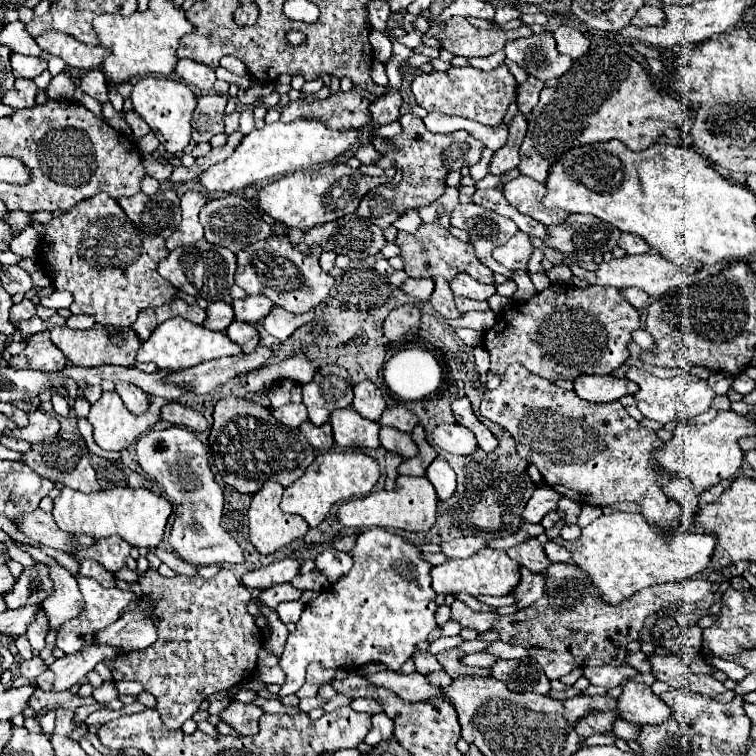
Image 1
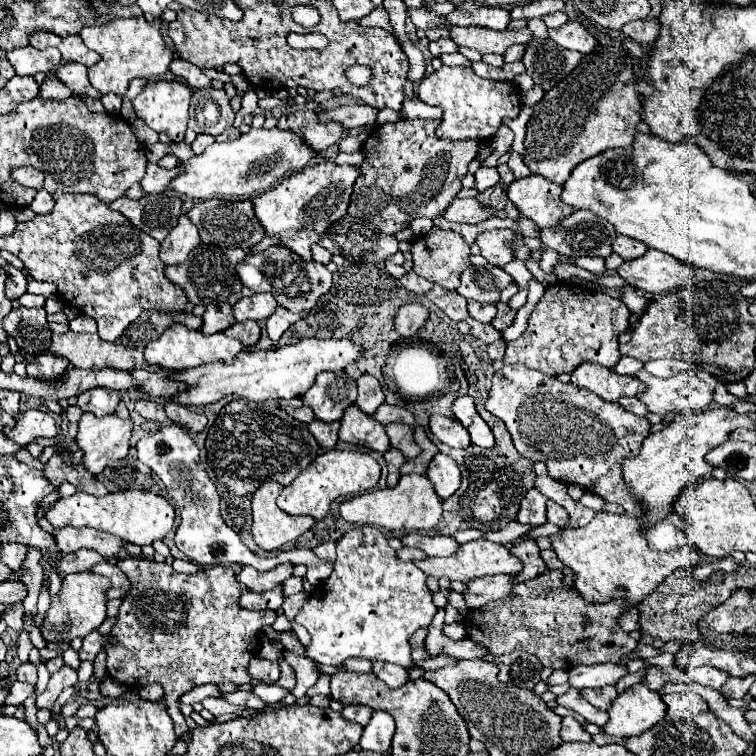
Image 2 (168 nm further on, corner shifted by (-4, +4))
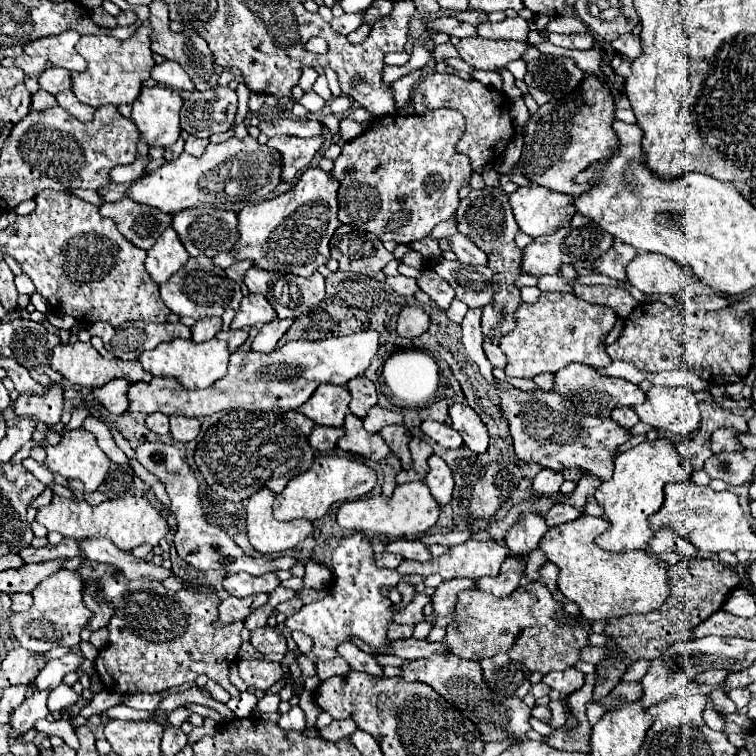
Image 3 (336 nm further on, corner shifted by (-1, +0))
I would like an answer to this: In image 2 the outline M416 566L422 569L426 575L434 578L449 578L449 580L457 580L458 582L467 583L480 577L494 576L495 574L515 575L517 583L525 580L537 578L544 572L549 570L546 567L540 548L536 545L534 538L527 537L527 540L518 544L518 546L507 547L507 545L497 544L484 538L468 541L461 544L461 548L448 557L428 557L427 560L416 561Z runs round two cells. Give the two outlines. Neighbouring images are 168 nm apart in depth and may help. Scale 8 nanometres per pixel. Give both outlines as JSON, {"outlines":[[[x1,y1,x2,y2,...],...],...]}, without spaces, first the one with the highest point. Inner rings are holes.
{"outlines":[[[527,537,527,540,524,540,518,546,511,545,509,552,521,560,523,564,522,571,515,575,517,583,537,578,549,570,544,560,542,560,540,548,536,545,534,538]],[[484,538,468,541,461,544,461,548,448,557,428,557,427,560,416,561,416,566,426,575,434,578,449,578,458,582,467,583,480,577,494,576,495,574,518,575,522,571,522,561,509,552,507,545,497,544]]]}

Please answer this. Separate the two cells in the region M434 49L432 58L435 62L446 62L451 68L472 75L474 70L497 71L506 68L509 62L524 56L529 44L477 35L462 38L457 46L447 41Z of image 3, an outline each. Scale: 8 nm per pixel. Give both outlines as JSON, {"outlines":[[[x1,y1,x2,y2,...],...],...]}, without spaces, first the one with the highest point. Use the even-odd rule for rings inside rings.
{"outlines":[[[477,35,462,38,456,47,460,57,474,70,497,71,506,68,509,62,522,58,529,49,529,44]],[[450,41,439,44,434,49,432,58,435,62,446,62,451,68,455,68,455,70,462,70,467,74,473,74,473,67,466,64,463,58,460,57,459,52,457,52,457,47,453,46]]]}

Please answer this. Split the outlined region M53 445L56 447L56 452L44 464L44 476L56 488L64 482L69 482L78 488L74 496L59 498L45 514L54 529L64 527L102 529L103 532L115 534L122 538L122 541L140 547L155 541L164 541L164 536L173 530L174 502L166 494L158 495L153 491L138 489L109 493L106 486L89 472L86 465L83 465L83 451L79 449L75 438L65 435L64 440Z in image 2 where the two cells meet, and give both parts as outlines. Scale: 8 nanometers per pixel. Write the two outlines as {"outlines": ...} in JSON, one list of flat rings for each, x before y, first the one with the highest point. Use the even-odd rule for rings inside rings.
{"outlines":[[[65,435,64,440,53,445,56,452,44,464,43,471,51,485,58,488,62,483,69,482,76,486,78,491,97,497,109,493,106,486,83,465,83,451,79,449,75,438]],[[127,489,108,493,101,497,78,491,74,496,70,496,70,498,59,498,45,515,54,529,64,527,102,529,103,532,119,536,122,538,122,541,130,542,141,547,146,544,152,544,155,541,164,541,164,536,173,530,172,528,175,522,175,509,173,505,174,502,166,494,162,493,158,495,158,493,153,493,153,491,148,490]]]}

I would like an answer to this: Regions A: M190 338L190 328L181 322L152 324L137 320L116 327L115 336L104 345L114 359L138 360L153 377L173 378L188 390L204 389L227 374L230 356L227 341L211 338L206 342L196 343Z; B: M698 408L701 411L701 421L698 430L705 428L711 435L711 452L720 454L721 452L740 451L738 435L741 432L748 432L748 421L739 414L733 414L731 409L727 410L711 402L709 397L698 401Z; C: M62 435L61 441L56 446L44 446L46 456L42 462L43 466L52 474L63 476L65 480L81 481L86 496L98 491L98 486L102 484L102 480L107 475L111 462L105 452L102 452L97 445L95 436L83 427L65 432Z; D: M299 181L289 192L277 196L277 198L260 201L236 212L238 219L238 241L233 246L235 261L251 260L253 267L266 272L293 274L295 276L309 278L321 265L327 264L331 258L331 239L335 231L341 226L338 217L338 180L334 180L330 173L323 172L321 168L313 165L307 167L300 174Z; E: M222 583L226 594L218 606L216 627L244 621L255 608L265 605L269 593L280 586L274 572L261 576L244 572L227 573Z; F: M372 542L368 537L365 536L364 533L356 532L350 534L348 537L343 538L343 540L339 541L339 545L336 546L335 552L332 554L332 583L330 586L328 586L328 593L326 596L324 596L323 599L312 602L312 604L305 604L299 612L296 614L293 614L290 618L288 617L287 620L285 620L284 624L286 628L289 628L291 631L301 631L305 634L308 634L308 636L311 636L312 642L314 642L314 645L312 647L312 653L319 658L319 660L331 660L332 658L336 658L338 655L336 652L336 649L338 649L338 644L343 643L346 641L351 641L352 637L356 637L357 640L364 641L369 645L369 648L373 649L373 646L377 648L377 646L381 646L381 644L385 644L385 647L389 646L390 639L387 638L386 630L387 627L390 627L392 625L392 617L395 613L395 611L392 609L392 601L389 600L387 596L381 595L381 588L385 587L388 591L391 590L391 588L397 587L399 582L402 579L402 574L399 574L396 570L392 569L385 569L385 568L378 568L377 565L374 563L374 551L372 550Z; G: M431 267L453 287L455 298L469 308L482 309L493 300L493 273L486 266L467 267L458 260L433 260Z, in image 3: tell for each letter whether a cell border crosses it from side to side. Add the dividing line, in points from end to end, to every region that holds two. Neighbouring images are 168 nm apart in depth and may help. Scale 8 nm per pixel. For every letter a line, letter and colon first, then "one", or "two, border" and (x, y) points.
A: two, border (189, 339), (175, 338), (162, 341), (154, 347), (144, 350), (138, 356), (138, 359)
B: two, border (711, 433), (719, 427), (733, 427), (739, 433)
C: one
D: one
E: two, border (267, 595), (264, 592), (258, 592), (245, 597), (236, 597), (229, 594), (225, 596)
F: one
G: one

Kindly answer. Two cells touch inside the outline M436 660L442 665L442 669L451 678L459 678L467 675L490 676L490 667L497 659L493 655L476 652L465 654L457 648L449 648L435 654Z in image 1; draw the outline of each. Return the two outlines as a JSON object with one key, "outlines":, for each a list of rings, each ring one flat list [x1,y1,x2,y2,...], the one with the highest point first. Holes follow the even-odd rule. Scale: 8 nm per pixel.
{"outlines":[[[449,648,442,652,435,654,436,660,442,665,442,669,446,674,449,674,451,678,459,678,467,675,478,675,478,676,490,676,491,672,489,668,476,668,464,666,460,662,460,658,464,656,464,652,457,648]],[[476,652,475,654,465,654,460,658,460,662,464,664,464,666,476,667,476,668,489,668,495,664,497,659,493,657,493,655]]]}

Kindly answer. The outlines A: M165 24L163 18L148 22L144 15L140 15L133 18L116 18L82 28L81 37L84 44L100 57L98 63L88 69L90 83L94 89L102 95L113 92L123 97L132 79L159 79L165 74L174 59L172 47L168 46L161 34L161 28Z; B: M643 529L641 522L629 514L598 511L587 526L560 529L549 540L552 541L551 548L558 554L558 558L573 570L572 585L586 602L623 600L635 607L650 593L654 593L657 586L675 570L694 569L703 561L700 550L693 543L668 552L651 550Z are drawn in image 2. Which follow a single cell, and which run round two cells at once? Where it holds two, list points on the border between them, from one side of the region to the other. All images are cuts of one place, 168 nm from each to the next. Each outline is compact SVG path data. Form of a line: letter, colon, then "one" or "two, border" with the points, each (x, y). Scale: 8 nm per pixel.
A: one
B: one

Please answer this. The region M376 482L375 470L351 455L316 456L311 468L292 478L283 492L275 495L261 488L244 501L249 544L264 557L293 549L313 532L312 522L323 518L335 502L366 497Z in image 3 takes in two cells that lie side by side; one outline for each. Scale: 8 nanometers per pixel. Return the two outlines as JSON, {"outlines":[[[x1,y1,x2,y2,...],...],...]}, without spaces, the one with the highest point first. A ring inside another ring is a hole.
{"outlines":[[[326,454,316,456,307,472,299,474,288,482,283,492,275,495,272,512,275,519,286,522,305,519,311,522,320,520,335,502,346,502,366,497,376,485,377,474,373,468,363,464,353,456,344,457]],[[261,488,244,501,249,544,264,557,283,552,283,550,293,549,295,545,300,545,313,532,313,524,309,520,296,519,282,522,275,519,272,512,272,506,275,503,274,498,274,492,271,492,268,488]]]}

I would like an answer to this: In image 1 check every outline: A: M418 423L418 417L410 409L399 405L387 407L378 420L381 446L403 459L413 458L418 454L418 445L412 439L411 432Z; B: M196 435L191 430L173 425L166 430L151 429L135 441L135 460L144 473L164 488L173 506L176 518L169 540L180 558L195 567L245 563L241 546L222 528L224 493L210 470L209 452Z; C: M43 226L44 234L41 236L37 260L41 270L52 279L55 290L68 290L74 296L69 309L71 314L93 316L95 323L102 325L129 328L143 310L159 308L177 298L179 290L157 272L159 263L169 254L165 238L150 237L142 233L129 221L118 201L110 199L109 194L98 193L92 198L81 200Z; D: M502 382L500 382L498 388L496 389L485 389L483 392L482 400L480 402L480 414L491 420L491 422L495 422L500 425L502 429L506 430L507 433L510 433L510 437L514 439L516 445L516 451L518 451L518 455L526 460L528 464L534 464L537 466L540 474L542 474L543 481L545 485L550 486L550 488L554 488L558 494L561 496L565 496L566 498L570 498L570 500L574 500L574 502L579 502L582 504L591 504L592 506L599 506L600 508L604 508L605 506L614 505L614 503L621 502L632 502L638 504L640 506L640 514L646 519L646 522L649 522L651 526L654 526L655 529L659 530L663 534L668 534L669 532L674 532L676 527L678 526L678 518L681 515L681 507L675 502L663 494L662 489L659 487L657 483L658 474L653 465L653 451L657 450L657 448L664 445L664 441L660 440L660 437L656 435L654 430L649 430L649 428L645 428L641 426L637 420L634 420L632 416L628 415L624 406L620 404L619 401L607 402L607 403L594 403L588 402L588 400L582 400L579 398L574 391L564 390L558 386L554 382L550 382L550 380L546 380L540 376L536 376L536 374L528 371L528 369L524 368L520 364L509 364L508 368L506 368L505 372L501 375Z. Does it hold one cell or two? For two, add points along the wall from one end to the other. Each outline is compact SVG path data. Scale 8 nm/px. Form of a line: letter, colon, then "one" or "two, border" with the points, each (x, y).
A: two, border (381, 427), (391, 426), (410, 434)
B: one
C: one
D: one

